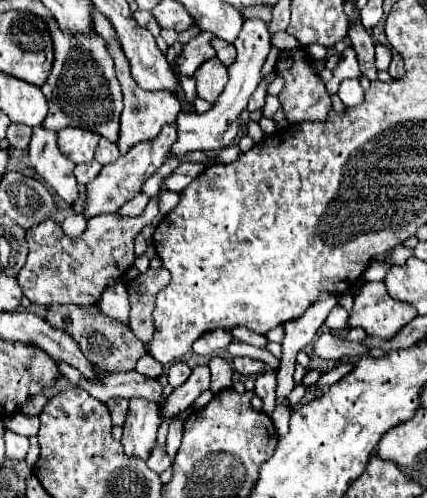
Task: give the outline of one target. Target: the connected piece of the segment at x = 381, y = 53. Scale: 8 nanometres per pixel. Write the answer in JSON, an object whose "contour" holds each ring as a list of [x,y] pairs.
{"contour":[[[377,43],[375,45],[375,65],[377,65],[377,69],[385,71],[389,67],[389,63],[391,63],[391,51]]]}

